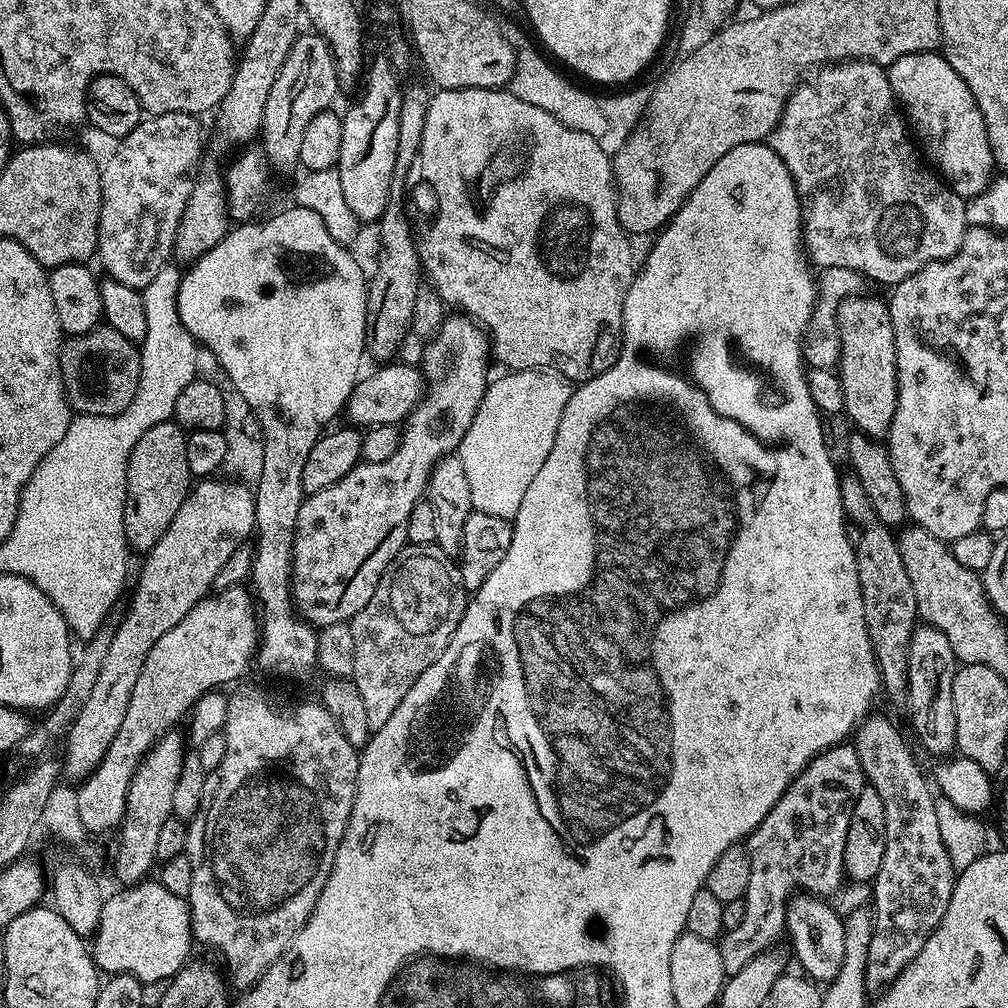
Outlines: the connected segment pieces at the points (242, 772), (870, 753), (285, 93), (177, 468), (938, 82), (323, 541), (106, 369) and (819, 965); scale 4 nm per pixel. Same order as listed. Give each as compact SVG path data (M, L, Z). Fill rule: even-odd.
M240 688L228 696L226 722L222 731L226 738L226 754L214 771L205 775L200 808L188 824L186 855L190 858L190 870L194 870L194 875L190 878L190 894L186 899L192 915L193 941L197 945L205 944L210 951L220 955L220 960L224 963L223 975L233 989L236 987L236 990L247 990L253 988L271 964L284 955L298 930L302 930L302 926L308 921L308 915L312 913L322 894L322 886L326 886L326 878L330 878L334 858L338 854L338 846L344 840L348 819L354 806L360 752L354 746L350 746L350 742L346 742L334 718L330 718L323 704L311 704L308 700L283 700L264 688Z
M869 715L854 733L856 753L862 762L864 779L870 787L878 790L878 796L882 798L882 810L886 810L886 854L882 854L882 867L870 884L872 937L870 950L866 950L864 986L872 994L883 992L895 982L898 974L902 974L902 970L906 970L906 966L910 966L910 962L914 962L914 958L918 958L922 946L926 946L926 938L934 934L938 922L942 922L946 914L946 906L950 906L952 887L958 875L942 842L942 830L938 830L938 800L929 777L927 780L923 770L916 765L916 758L908 749L903 734L886 717L876 715Z
M297 35L290 54L286 54L286 62L282 62L278 70L278 78L274 78L274 86L270 86L270 98L266 98L266 110L258 136L264 139L262 151L268 157L269 165L276 170L288 168L299 161L302 134L306 134L310 118L333 107L332 99L338 89L336 60L330 46L323 36L311 35Z
M170 419L158 422L158 426L150 426L150 430L134 442L126 470L124 503L124 529L133 553L146 554L152 549L154 542L166 534L170 522L174 522L174 514L178 514L182 502L188 497L194 477L190 474L190 466L186 466L187 441L185 429L175 419Z
M939 51L906 54L887 65L886 71L897 105L902 109L923 155L929 161L936 160L935 167L944 183L965 198L982 194L992 183L997 167L990 138L986 134L986 122L982 118L982 110L978 110L974 94L970 94L970 86L966 86L966 82L958 78L954 66L950 66L948 59Z
M463 314L445 315L442 326L438 329L436 335L431 337L425 344L428 345L424 348L424 364L422 363L422 375L426 381L424 395L421 396L419 402L416 404L416 408L408 415L407 420L402 425L398 450L394 450L394 454L390 454L390 458L386 458L386 462L378 462L377 464L365 464L361 462L357 464L341 480L334 482L334 486L326 486L326 490L318 490L317 492L311 493L298 510L298 526L296 527L296 537L294 538L294 546L292 547L292 598L297 613L307 623L315 626L317 629L330 626L331 623L351 621L353 616L357 616L364 609L366 602L370 602L370 598L374 594L374 590L378 586L382 574L388 568L388 564L404 548L406 543L406 521L410 518L410 510L425 495L428 486L428 476L432 473L433 466L443 456L451 455L459 449L462 438L466 434L470 422L474 420L474 414L482 402L484 391L487 390L490 383L490 375L488 376L488 360L490 361L490 341L488 334L475 320L471 320L469 316Z
M97 326L82 335L69 337L61 345L60 369L73 411L86 416L116 416L137 393L141 376L139 347L113 328Z
M797 894L788 901L786 912L786 936L792 939L791 955L795 963L796 960L800 963L799 971L815 982L833 980L838 970L842 970L842 958L846 958L845 917L839 916L828 903L819 896Z

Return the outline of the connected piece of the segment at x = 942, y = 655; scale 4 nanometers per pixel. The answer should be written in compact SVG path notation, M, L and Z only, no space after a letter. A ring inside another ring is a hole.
M918 626L912 631L912 641L908 651L908 702L907 711L912 711L912 728L920 739L920 744L936 758L948 758L956 752L956 723L954 722L954 678L958 661L950 650L950 642L946 642L946 634L937 628Z

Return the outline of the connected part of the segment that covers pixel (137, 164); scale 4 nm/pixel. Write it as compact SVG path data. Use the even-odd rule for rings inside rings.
M181 112L148 116L117 143L120 145L109 154L108 161L103 161L100 170L102 214L98 222L96 256L111 279L143 290L158 270L173 259L176 231L201 167L200 122L197 117Z

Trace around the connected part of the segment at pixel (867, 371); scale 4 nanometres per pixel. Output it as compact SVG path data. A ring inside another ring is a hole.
M864 295L848 296L842 306L838 306L838 375L842 382L843 415L852 419L852 428L857 433L884 438L892 425L897 398L894 326L887 303Z

